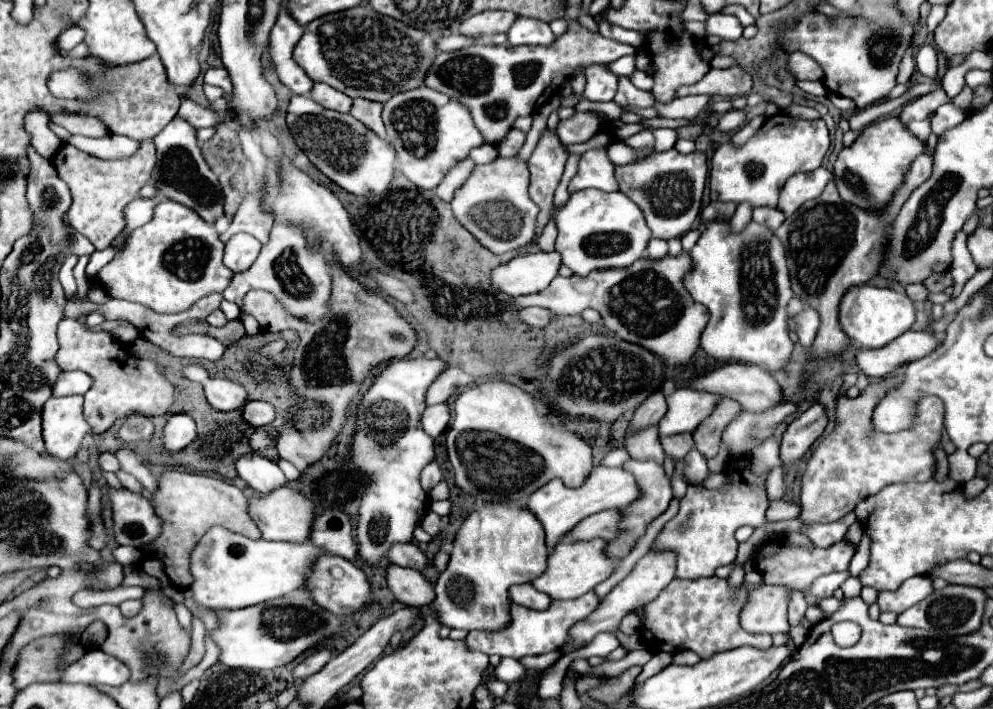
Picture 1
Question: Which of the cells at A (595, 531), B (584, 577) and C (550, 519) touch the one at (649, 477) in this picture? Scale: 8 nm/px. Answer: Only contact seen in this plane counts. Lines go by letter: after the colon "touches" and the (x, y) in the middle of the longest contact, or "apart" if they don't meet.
A: touches (619, 526)
B: touches (608, 555)
C: touches (637, 485)

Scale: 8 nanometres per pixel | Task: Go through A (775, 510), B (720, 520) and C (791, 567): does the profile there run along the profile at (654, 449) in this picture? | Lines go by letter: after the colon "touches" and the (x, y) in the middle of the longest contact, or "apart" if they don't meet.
A: apart
B: apart
C: apart

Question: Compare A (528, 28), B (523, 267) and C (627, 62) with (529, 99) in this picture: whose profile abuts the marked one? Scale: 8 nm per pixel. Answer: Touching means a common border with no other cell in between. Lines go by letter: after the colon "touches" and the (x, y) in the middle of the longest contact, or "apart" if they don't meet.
A: touches (532, 44)
B: apart
C: touches (620, 57)

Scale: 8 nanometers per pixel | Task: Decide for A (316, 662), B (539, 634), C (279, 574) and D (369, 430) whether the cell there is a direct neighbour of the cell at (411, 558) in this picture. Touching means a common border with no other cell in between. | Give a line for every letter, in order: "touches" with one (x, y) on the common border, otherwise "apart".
A: apart
B: apart
C: apart
D: touches (398, 543)

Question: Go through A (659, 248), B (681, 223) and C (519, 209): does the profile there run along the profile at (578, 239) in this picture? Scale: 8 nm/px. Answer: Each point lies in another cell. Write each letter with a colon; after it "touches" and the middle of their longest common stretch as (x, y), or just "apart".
A: touches (646, 247)
B: touches (639, 209)
C: apart

